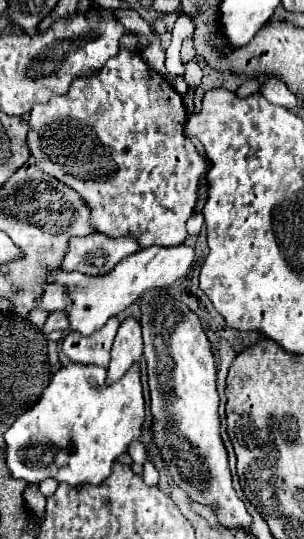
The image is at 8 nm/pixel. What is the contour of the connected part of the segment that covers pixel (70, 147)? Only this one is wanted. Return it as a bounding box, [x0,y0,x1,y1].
[27,34,209,248]

